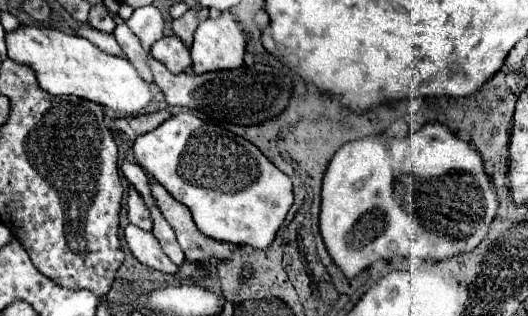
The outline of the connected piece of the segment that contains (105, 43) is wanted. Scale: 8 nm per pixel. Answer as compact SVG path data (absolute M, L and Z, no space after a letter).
M82 23L78 29L76 29L76 33L80 35L80 37L86 37L90 43L94 43L98 49L102 49L102 51L106 51L106 53L110 53L110 55L120 55L120 57L124 57L124 51L120 49L120 45L116 43L116 37L112 37L112 33L104 33L104 31L98 31L98 29L94 29L92 25L88 25L88 23Z

